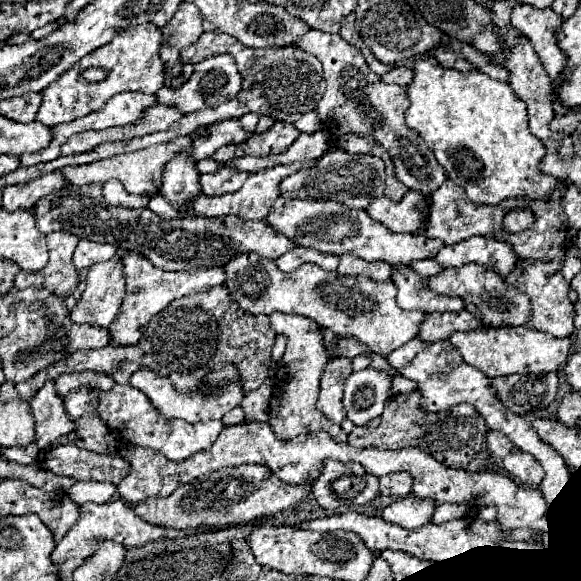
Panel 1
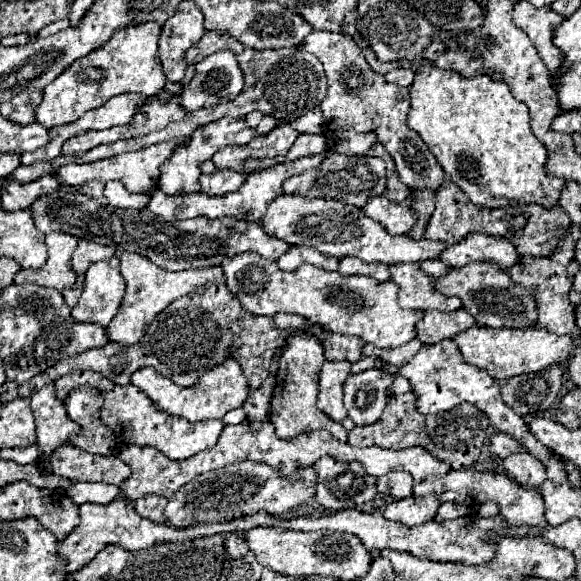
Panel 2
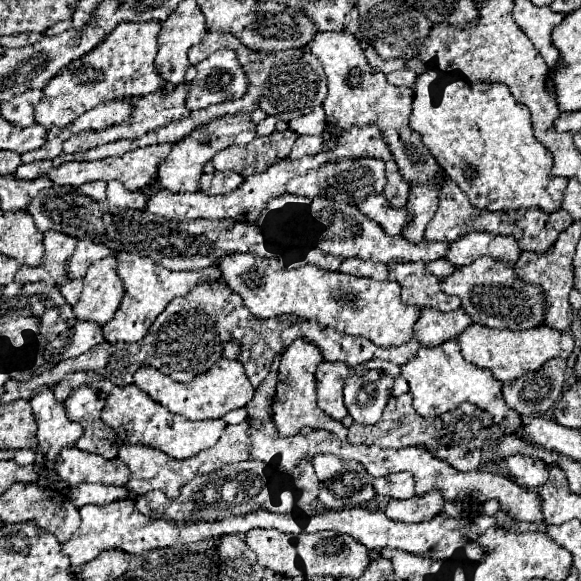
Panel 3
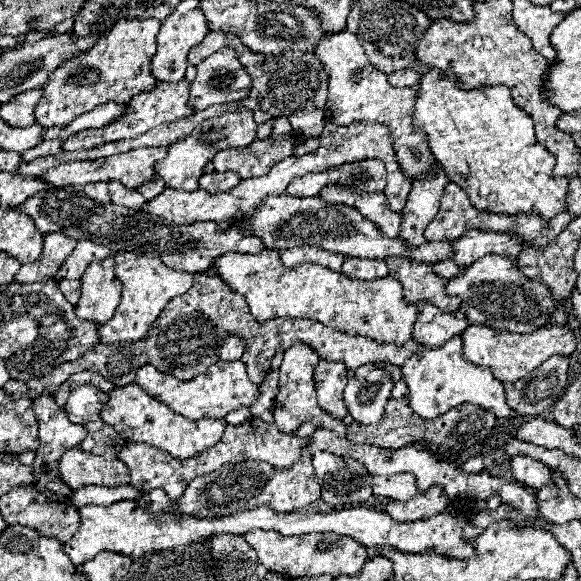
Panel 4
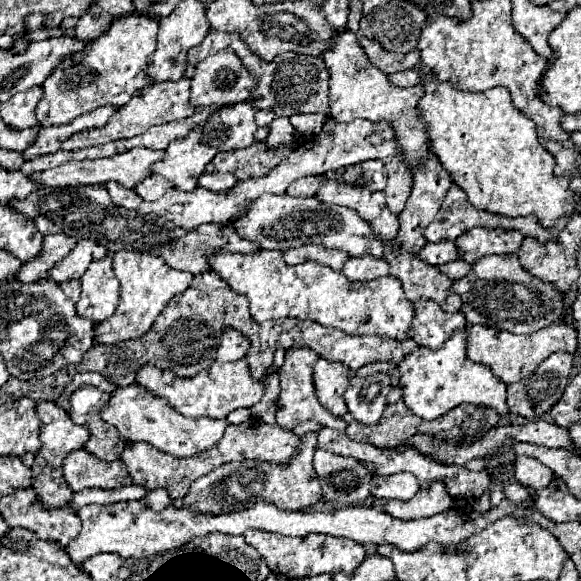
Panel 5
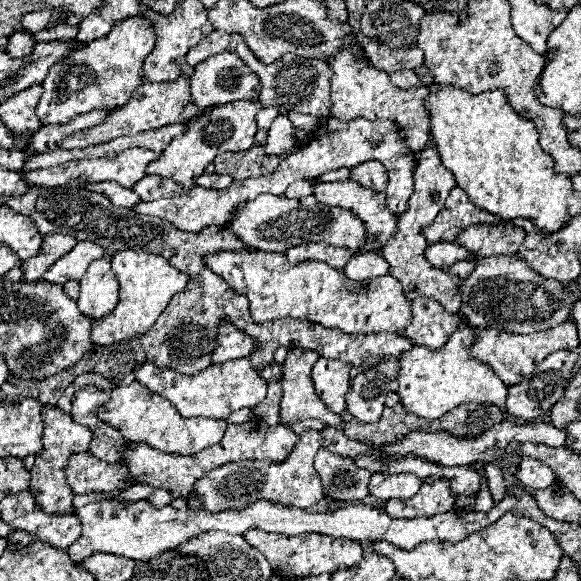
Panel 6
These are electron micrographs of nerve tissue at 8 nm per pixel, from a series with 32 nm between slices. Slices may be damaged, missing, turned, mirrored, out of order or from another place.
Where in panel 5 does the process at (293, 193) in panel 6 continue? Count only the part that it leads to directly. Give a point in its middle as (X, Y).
(303, 188)

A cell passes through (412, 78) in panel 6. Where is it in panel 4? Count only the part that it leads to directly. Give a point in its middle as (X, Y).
(409, 78)

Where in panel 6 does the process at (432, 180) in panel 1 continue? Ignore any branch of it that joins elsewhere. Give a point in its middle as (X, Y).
(359, 91)

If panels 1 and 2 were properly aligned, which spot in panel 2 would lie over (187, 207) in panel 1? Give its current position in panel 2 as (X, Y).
(187, 207)

